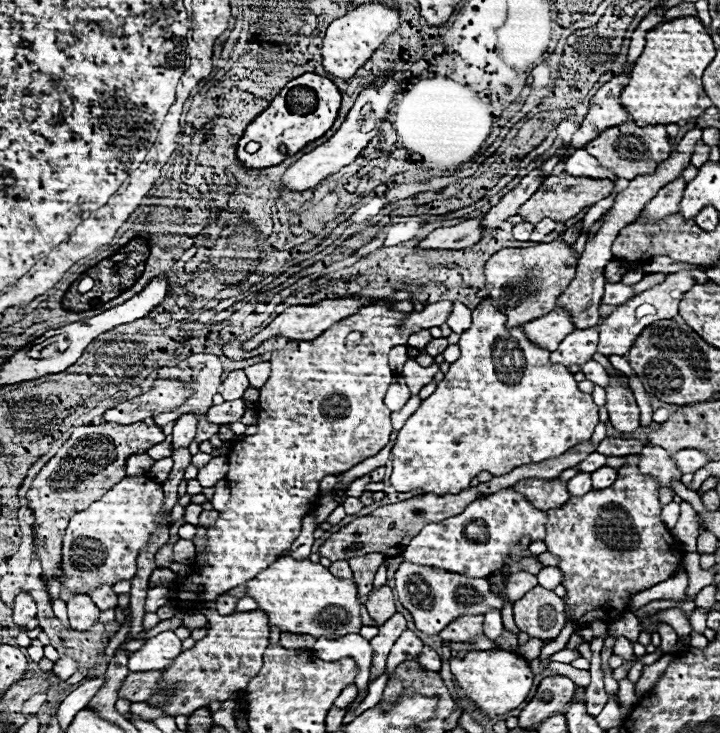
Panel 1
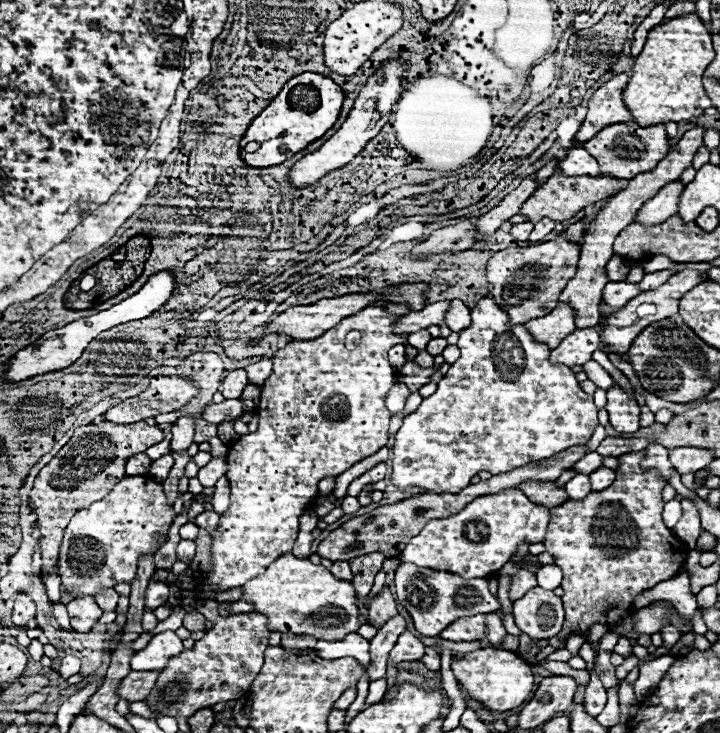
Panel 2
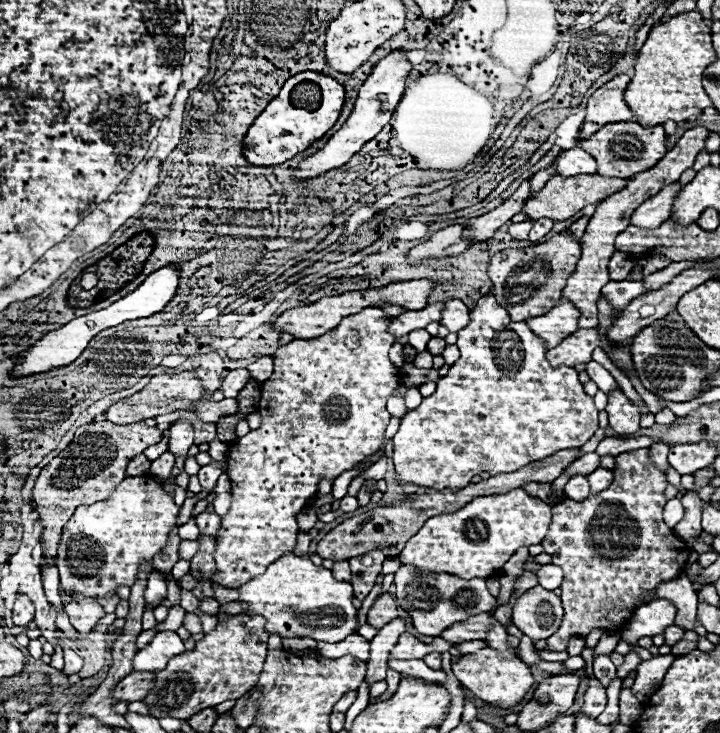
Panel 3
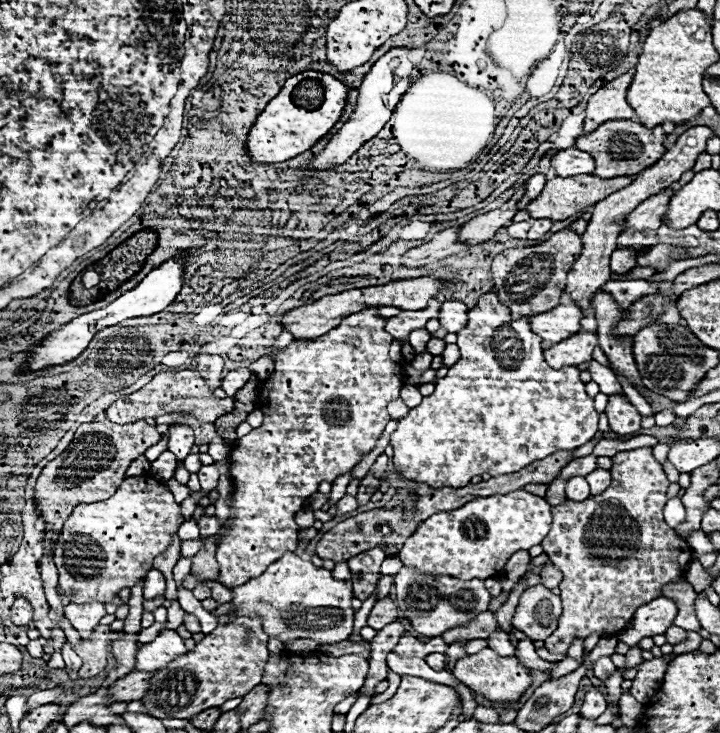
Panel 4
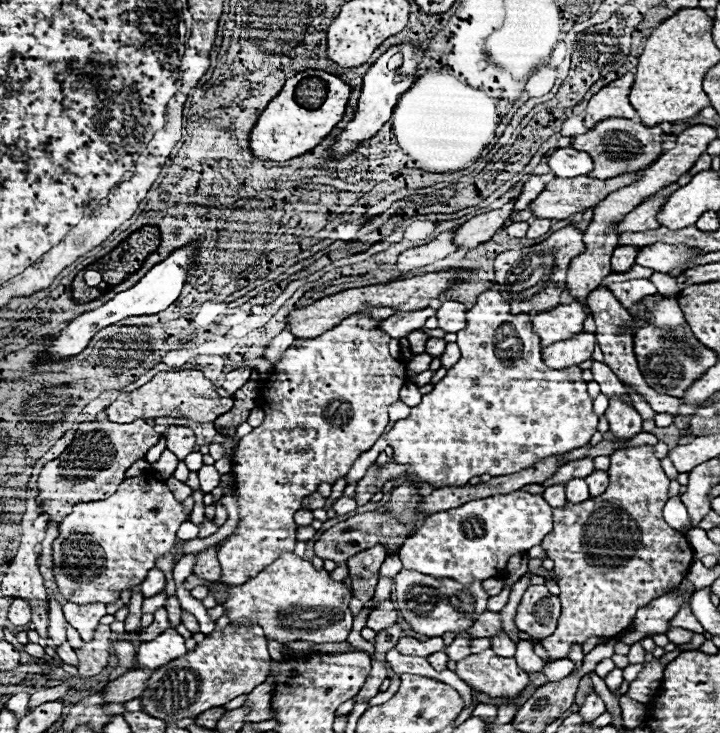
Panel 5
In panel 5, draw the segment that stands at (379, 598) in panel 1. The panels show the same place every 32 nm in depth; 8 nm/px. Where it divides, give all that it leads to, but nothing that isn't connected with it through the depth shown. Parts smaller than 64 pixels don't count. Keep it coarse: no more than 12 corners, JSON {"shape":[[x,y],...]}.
{"shape":[[382,602],[376,606],[366,628],[386,630],[398,620],[394,604]]}

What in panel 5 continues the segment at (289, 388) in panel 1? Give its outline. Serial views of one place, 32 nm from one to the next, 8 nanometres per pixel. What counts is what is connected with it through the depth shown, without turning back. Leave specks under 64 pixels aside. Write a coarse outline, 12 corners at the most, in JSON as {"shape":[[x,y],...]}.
{"shape":[[354,314],[296,338],[232,456],[238,586],[382,436],[408,382]]}

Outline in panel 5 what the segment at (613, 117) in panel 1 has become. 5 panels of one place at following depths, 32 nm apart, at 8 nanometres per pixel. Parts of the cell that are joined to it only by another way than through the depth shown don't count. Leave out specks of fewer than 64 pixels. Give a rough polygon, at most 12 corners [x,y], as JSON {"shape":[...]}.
{"shape":[[634,74],[604,86],[586,108],[584,124],[636,118],[628,94]]}

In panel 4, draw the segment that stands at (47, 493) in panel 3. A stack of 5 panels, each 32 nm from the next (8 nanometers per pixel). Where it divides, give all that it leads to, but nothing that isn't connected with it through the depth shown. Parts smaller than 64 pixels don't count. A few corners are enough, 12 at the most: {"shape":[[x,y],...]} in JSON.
{"shape":[[80,424],[34,490],[56,542],[74,506],[110,498],[162,434]]}

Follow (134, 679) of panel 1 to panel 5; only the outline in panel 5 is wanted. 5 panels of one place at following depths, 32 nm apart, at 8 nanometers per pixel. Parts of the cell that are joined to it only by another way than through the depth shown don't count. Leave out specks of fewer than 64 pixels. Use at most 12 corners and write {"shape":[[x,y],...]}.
{"shape":[[128,670],[104,686],[106,702],[140,698],[150,672]]}

